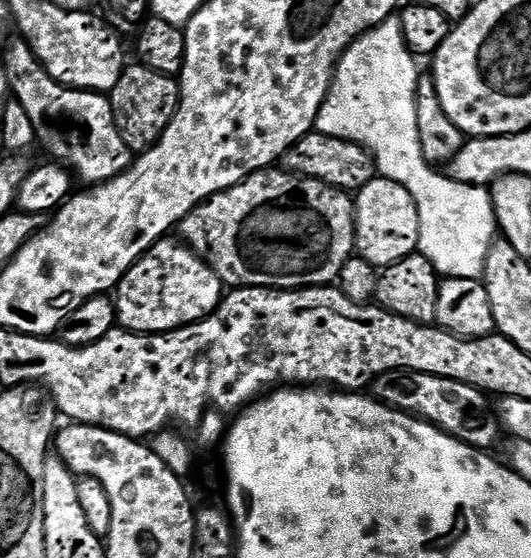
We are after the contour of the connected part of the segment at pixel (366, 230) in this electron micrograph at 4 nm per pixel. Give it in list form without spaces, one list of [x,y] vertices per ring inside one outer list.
[[[375,177],[356,193],[354,199],[354,245],[357,258],[385,269],[418,251],[420,217],[412,193],[402,183]]]

